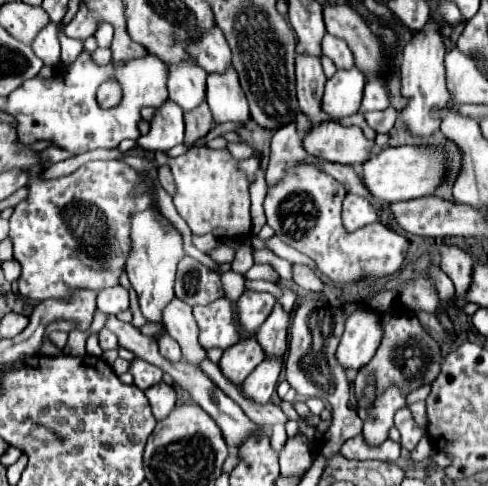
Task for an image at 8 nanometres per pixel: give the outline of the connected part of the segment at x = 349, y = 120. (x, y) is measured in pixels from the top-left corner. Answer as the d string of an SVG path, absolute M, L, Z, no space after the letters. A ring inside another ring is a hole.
M353 114L353 116L347 116L347 118L341 118L339 120L343 126L361 126L361 130L365 130L365 134L369 136L369 138L373 138L375 136L375 132L369 128L369 124L365 122L365 118L363 118L363 114Z

